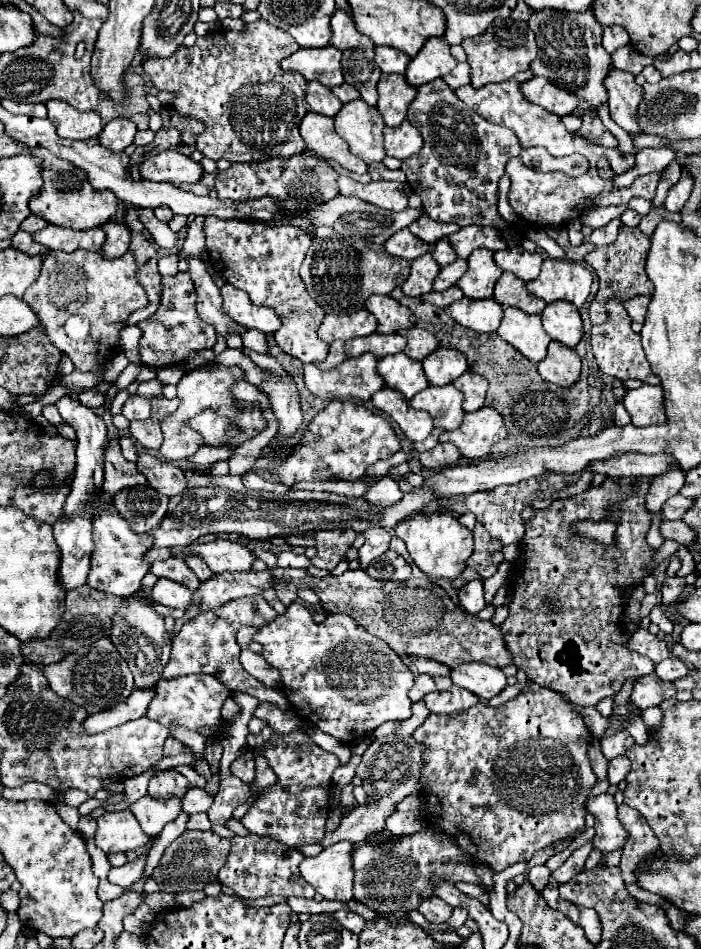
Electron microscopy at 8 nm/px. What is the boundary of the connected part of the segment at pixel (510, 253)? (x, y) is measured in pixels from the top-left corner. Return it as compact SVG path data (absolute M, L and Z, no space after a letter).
M520 245L494 253L494 261L502 271L510 271L522 281L532 281L540 273L542 257L538 253L528 253Z

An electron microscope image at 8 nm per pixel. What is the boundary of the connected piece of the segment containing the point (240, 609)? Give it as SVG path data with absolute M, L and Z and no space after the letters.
M262 595L254 597L244 597L244 599L234 599L232 603L226 603L224 607L210 611L210 613L200 613L194 619L186 621L180 629L180 633L172 639L172 655L168 665L164 667L164 679L170 677L180 677L188 673L208 673L216 675L230 691L242 691L248 695L254 695L258 701L270 701L278 705L280 709L290 709L290 703L282 691L268 689L260 681L256 681L252 675L248 675L240 667L240 645L236 641L236 633L242 625L268 625L272 619L276 619L278 613L266 603Z

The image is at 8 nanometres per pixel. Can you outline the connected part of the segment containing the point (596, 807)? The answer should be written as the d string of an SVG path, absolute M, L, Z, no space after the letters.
M608 793L592 797L592 799L588 799L586 809L596 817L594 847L600 849L602 853L612 853L612 851L622 849L626 845L628 831L624 829L624 825L620 823L620 819L616 815L614 797Z

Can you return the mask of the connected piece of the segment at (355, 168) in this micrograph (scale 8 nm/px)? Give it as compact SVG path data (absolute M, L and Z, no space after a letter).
M308 111L300 123L300 135L308 151L314 151L322 159L334 159L352 173L366 173L366 163L350 153L346 141L336 135L334 119Z

